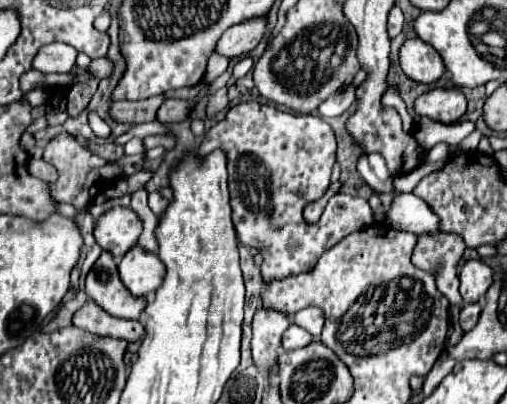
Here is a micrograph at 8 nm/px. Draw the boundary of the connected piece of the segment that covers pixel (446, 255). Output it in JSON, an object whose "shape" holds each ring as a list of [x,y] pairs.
{"shape":[[[437,233],[437,237],[417,237],[413,249],[413,265],[419,269],[437,267],[437,289],[449,299],[451,305],[463,303],[457,285],[457,261],[465,251],[465,241],[457,233]]]}

